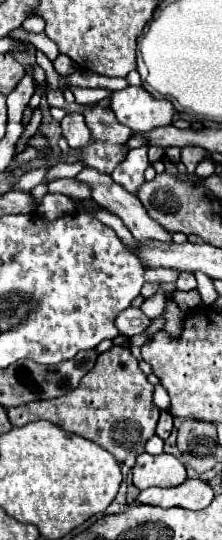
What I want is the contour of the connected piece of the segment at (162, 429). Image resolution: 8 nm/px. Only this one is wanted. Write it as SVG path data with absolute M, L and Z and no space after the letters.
M162 411L160 419L158 419L158 425L156 425L156 435L160 439L168 439L170 431L172 431L172 415L168 411Z

